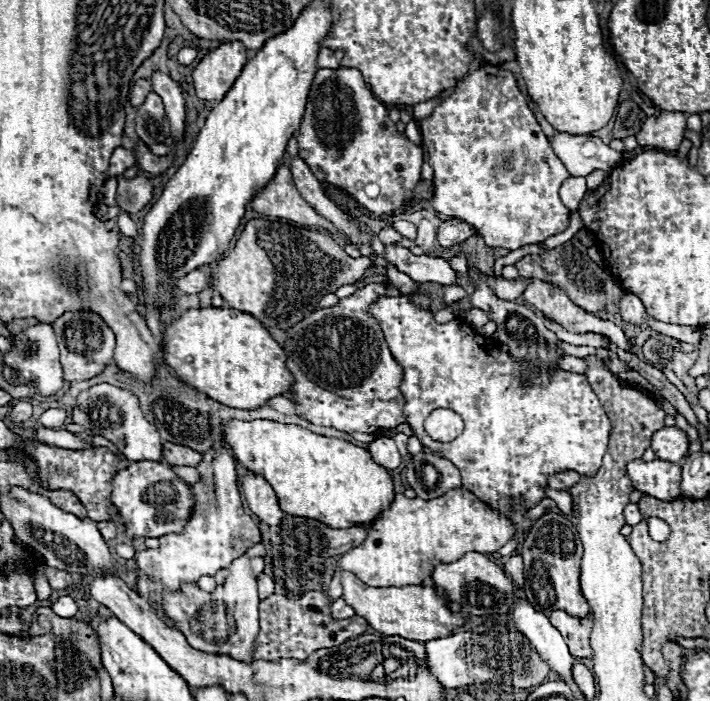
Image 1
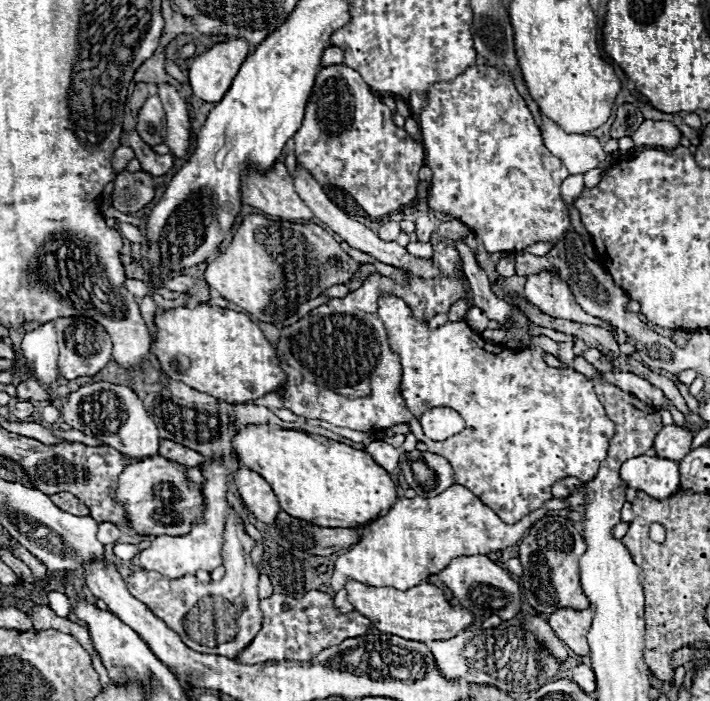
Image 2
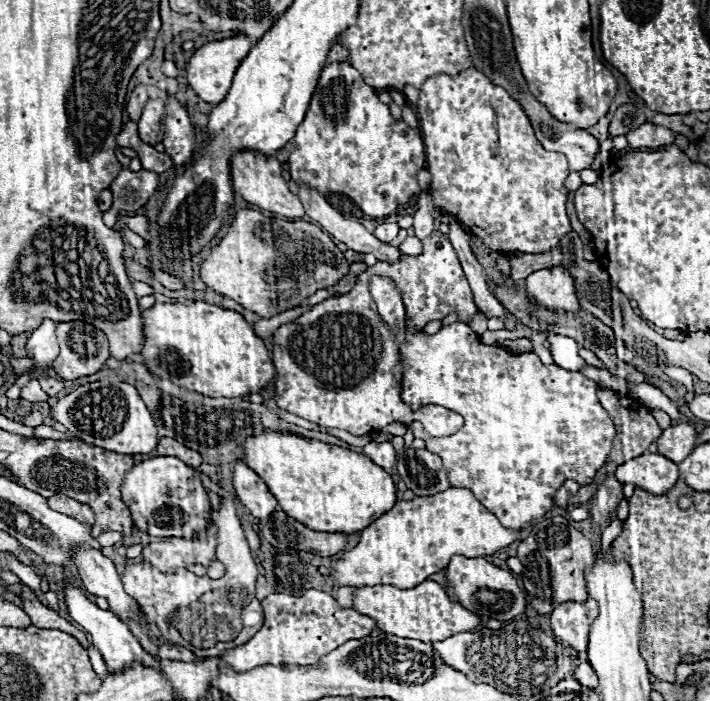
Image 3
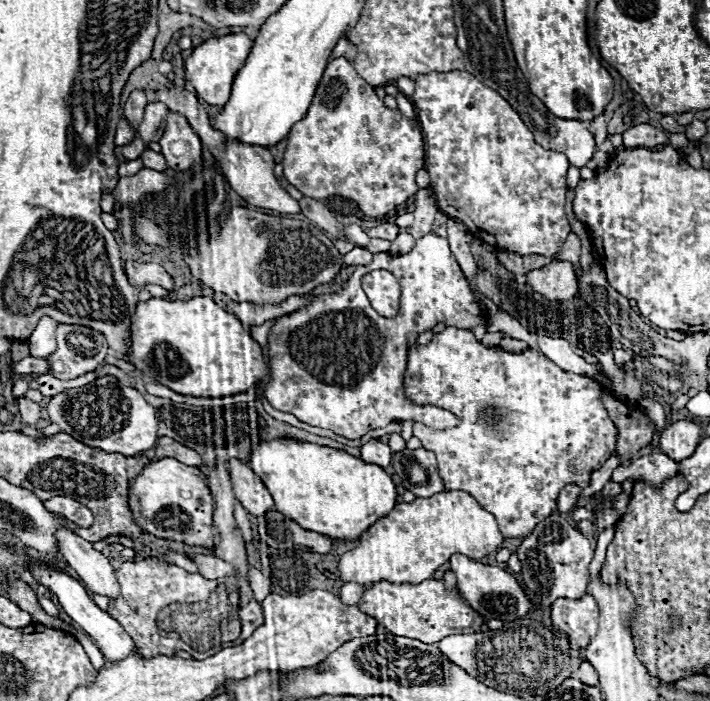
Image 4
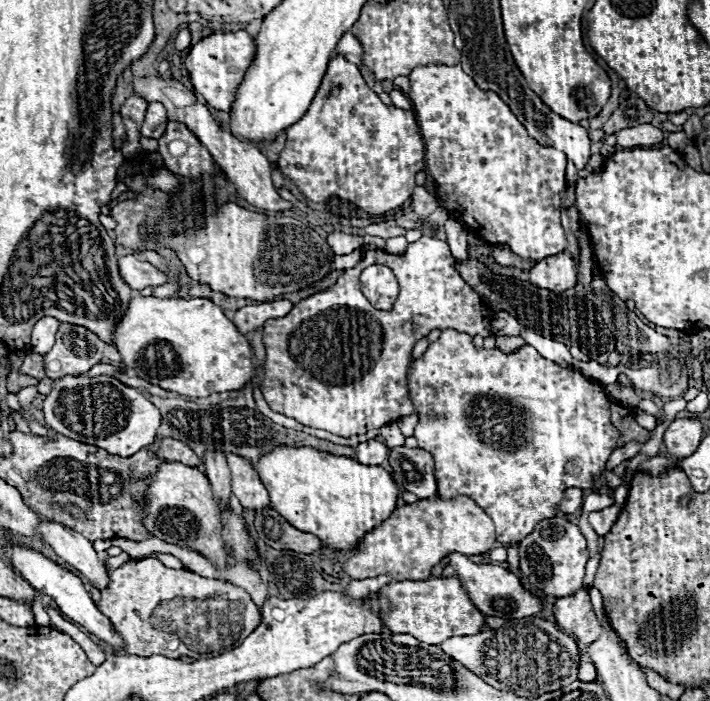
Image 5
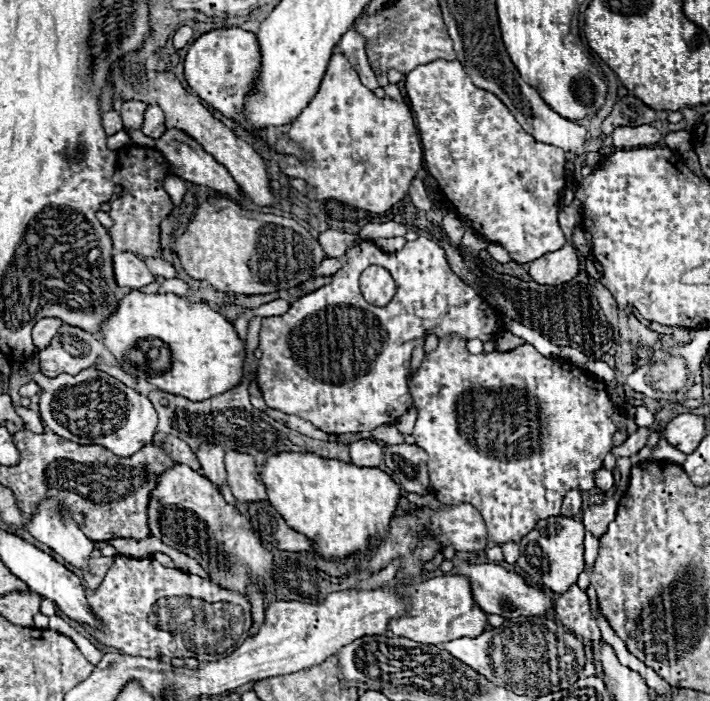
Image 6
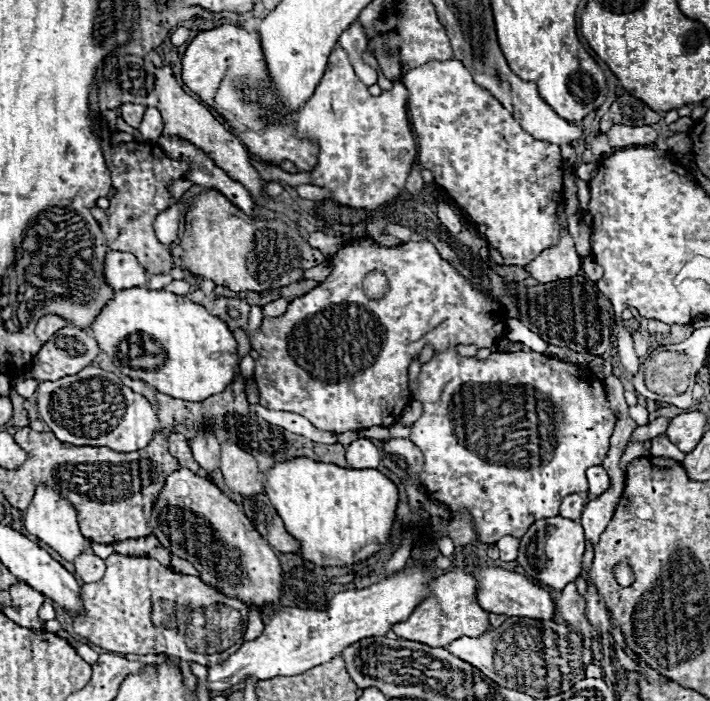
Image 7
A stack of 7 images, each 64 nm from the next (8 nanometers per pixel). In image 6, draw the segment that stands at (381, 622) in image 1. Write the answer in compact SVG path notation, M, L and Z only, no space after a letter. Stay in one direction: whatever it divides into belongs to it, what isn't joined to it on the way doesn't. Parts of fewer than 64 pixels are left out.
M438 576L438 578L424 580L424 582L398 586L396 592L404 594L410 606L404 616L392 618L388 622L388 628L396 636L406 636L422 644L438 646L454 638L478 636L480 632L484 632L484 624L488 622L488 616L474 602L470 584L464 576Z

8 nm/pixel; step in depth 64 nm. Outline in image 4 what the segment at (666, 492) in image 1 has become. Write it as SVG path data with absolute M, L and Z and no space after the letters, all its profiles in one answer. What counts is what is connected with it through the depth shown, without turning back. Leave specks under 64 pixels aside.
M656 452L656 454L650 454L650 456L636 458L628 466L616 468L616 472L612 474L612 480L622 484L624 480L632 478L632 480L638 480L638 482L646 482L652 488L660 488L666 480L674 478L676 474L678 474L678 462Z

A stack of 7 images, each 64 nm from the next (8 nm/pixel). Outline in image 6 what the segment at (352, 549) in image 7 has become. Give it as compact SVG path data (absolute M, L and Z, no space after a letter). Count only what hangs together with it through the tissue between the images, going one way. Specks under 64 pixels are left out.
M280 452L270 456L260 468L260 478L266 486L268 502L282 514L286 524L296 532L304 532L312 540L314 552L330 560L364 552L368 536L384 536L384 528L388 528L388 520L394 516L400 498L400 486L380 468L360 468L352 462L328 460L312 452Z

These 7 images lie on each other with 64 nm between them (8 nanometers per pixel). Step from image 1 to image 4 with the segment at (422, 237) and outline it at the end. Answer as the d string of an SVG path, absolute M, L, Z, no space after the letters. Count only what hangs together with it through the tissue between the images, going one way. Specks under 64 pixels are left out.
M418 190L416 192L416 210L414 210L414 226L410 228L412 236L414 238L422 238L426 234L432 232L432 222L434 222L434 216L438 212L438 206L436 206L436 200L434 196L430 194L430 190Z

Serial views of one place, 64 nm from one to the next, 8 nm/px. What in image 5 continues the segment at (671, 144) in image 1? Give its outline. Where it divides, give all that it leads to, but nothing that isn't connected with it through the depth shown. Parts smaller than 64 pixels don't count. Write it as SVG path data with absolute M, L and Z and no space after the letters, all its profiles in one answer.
M640 124L634 128L626 128L616 132L618 146L620 148L636 148L636 146L652 146L660 144L664 140L664 134L660 128L654 128L652 124Z

